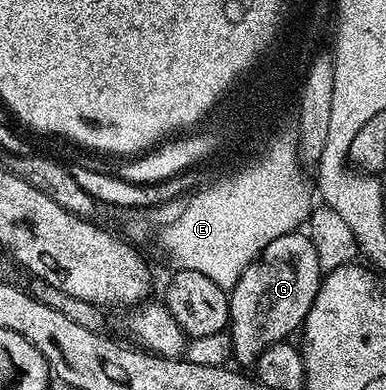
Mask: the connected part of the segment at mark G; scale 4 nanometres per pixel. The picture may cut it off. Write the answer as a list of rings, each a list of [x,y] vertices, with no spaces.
[[[291,231],[277,237],[277,241],[269,241],[229,291],[229,334],[234,362],[253,365],[266,347],[284,342],[294,331],[296,334],[311,312],[320,282],[321,268],[310,234]]]

